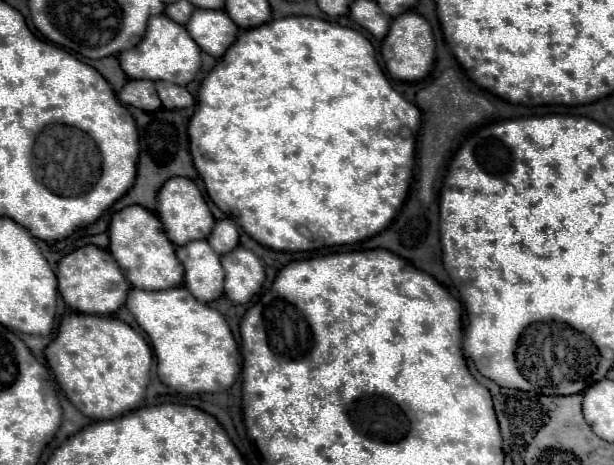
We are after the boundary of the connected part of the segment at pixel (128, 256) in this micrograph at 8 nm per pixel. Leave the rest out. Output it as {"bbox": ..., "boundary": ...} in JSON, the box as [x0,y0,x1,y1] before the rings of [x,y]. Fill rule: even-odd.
{"bbox":[108,205,184,289],"boundary":[[[130,205],[118,211],[110,221],[110,245],[108,251],[120,265],[122,273],[128,277],[132,287],[138,289],[170,289],[182,283],[184,267],[180,265],[174,245],[168,241],[164,227],[160,225],[160,219],[144,209],[142,205]]]}

